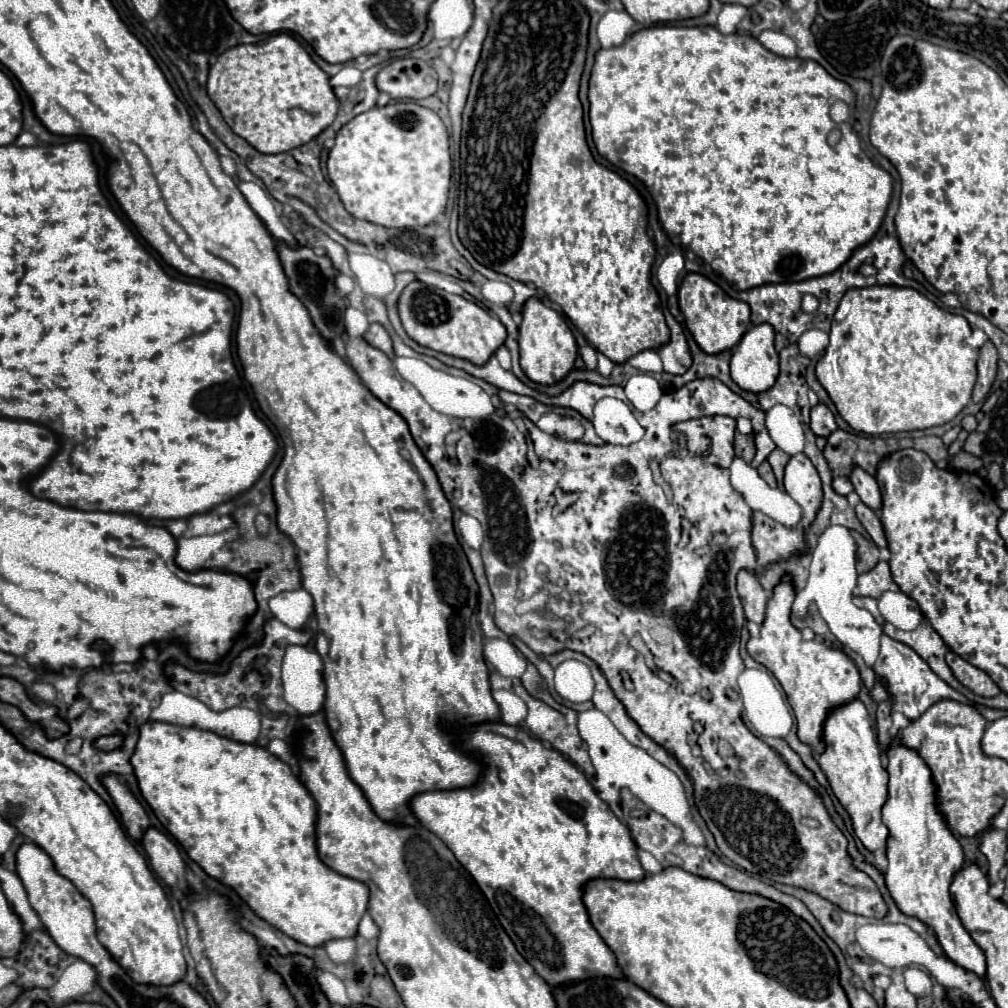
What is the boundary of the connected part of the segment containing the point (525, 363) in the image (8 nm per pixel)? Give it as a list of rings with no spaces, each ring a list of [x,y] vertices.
[[[528,299],[522,309],[522,325],[520,325],[520,365],[524,373],[530,377],[530,381],[540,385],[554,385],[562,381],[572,369],[574,361],[578,357],[576,339],[564,321],[564,317],[544,305],[540,299]]]

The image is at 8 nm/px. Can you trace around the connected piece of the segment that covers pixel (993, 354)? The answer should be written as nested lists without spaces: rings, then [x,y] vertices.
[[[986,341],[980,347],[980,357],[978,357],[978,381],[972,393],[974,403],[980,403],[988,395],[996,377],[996,363],[998,363],[998,351],[990,341]]]

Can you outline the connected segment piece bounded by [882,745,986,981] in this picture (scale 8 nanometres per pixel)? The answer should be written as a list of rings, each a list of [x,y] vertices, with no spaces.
[[[902,745],[888,749],[888,801],[882,807],[882,821],[890,829],[888,837],[888,873],[886,885],[904,915],[916,917],[928,925],[938,939],[944,955],[958,967],[986,979],[984,951],[974,943],[968,931],[962,927],[952,897],[950,885],[956,873],[964,867],[964,855],[960,843],[954,839],[942,815],[936,811],[936,787],[932,783],[930,769],[920,755]]]

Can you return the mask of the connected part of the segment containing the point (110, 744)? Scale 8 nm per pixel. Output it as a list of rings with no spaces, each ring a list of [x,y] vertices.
[[[112,735],[112,737],[100,737],[96,743],[94,743],[98,749],[104,749],[104,751],[110,751],[118,745],[122,745],[122,737],[120,735]]]

